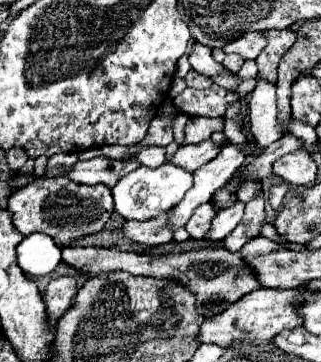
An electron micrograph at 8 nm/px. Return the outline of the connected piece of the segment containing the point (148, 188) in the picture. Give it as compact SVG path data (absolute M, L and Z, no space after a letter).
M162 164L160 168L140 166L138 170L122 176L118 180L118 184L112 188L116 212L124 220L148 220L148 218L154 218L154 216L170 210L172 206L176 206L182 200L182 196L186 194L186 190L190 190L192 184L194 184L192 174L188 170L182 170L180 166L174 166L174 164Z

